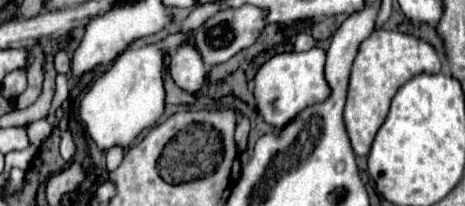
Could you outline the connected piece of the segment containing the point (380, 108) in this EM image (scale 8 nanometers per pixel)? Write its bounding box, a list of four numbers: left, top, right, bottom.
[345,29,441,155]

